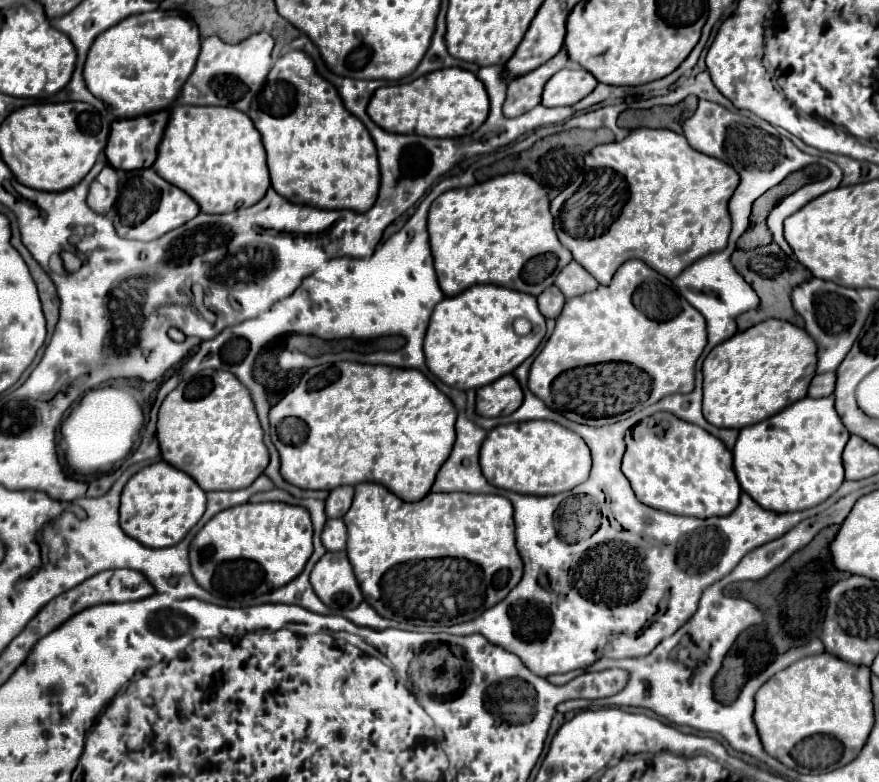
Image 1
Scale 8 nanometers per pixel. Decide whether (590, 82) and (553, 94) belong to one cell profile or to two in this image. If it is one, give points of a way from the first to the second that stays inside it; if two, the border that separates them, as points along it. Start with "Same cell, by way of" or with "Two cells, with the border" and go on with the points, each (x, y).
Same cell, by way of (563, 84), (553, 89)

